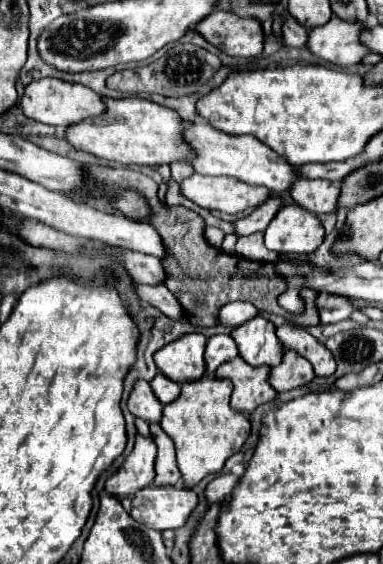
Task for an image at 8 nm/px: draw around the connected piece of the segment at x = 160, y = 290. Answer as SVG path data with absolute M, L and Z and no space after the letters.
M134 283L134 291L136 295L150 303L152 307L156 307L158 311L162 311L164 315L168 315L174 321L184 321L184 311L180 309L178 301L172 297L172 293L164 287L164 285L156 285L156 287L148 287L148 285L138 285Z

